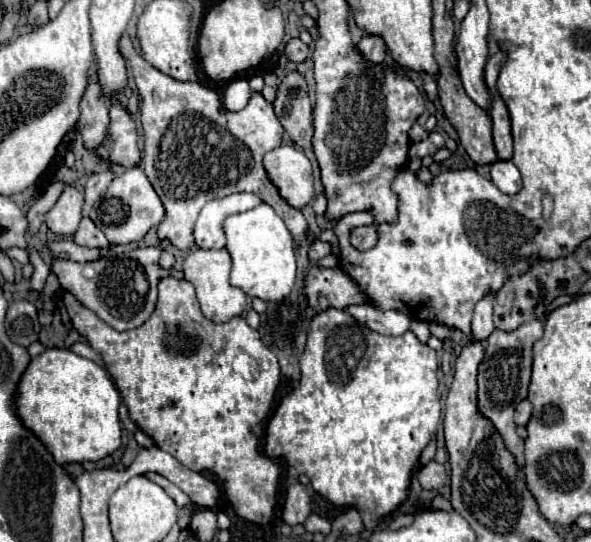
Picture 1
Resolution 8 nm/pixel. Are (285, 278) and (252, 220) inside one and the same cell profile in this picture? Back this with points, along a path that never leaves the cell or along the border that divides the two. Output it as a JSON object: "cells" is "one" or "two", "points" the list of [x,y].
{"cells":"one","points":[[263,223]]}

